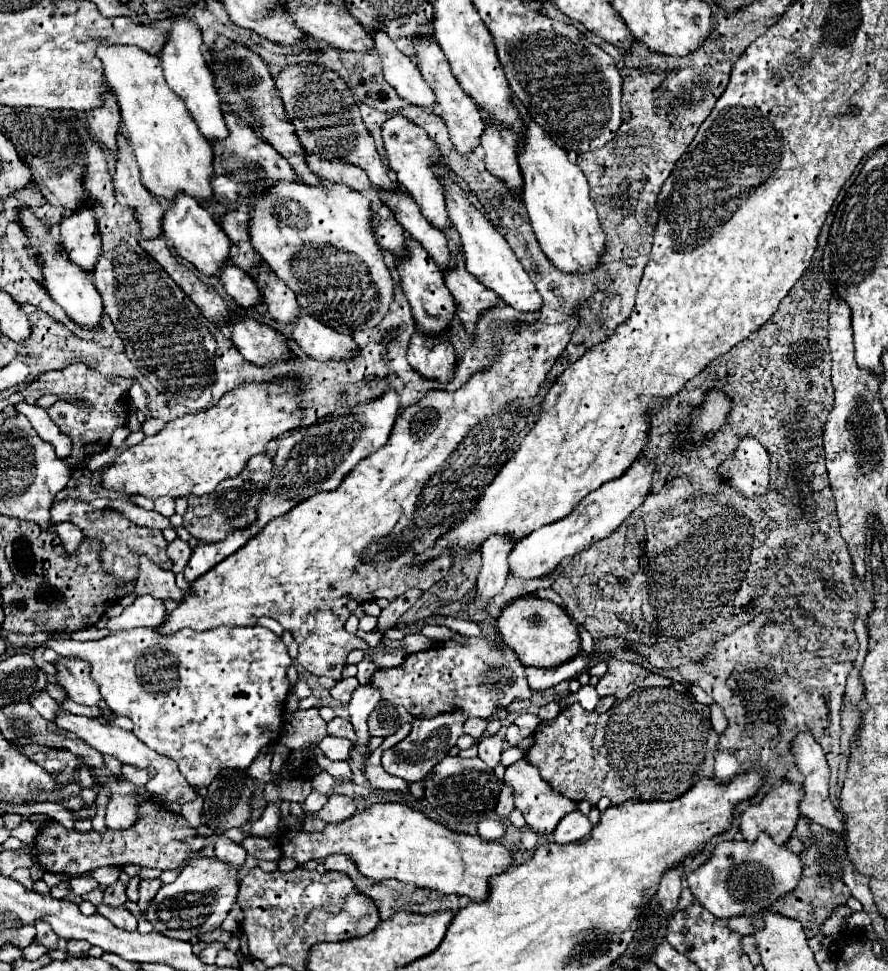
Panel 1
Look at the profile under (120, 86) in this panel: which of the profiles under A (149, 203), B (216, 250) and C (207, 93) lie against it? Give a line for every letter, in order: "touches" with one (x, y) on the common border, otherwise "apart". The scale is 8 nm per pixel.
A: touches (150, 190)
B: touches (185, 194)
C: touches (182, 99)

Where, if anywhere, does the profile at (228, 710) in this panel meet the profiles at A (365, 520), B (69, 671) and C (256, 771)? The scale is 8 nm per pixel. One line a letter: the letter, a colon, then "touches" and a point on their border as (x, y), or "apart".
A: touches (204, 630)
B: touches (89, 671)
C: touches (256, 756)

